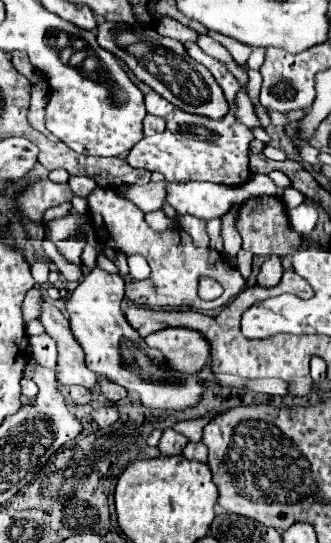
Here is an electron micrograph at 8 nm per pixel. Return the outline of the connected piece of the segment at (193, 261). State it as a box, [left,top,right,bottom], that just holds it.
[88,188,246,310]

